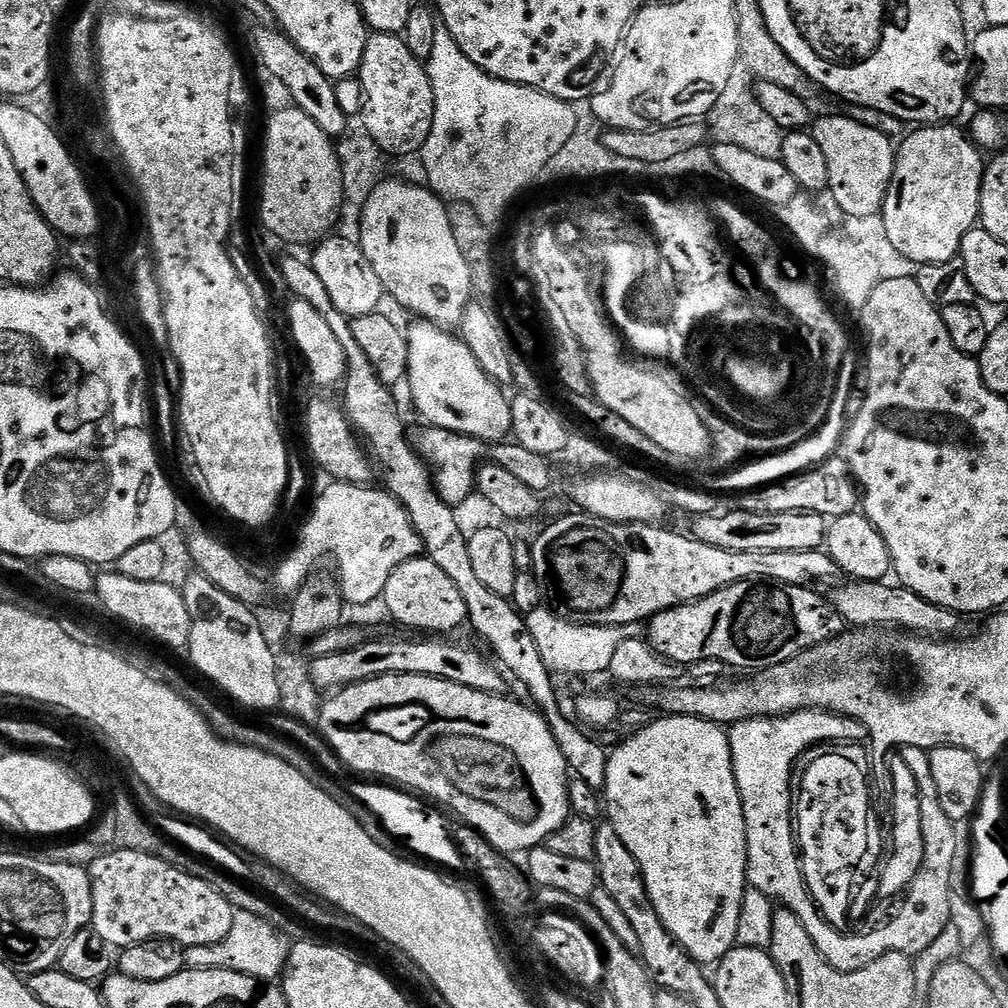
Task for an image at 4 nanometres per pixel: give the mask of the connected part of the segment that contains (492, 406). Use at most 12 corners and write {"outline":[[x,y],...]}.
{"outline":[[407,325],[412,404],[431,427],[512,436],[505,389],[459,335]]}

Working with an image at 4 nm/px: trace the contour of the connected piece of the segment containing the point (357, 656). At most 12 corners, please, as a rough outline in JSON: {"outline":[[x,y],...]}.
{"outline":[[448,638],[367,639],[315,657],[312,680],[339,690],[379,676],[429,676],[505,691],[501,669]]}

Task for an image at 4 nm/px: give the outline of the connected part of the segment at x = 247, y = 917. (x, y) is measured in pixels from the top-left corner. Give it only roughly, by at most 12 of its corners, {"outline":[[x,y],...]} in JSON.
{"outline":[[236,911],[230,934],[184,948],[188,968],[283,977],[289,937]]}

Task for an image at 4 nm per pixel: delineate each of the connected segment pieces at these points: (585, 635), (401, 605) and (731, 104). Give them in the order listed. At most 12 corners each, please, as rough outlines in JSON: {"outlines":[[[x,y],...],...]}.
{"outlines":[[[551,607],[527,613],[549,673],[607,673],[640,624],[577,624]],[[402,562],[382,601],[420,634],[452,634],[468,618],[448,575]],[[733,72],[708,113],[713,141],[780,158],[785,133],[753,77]]]}

